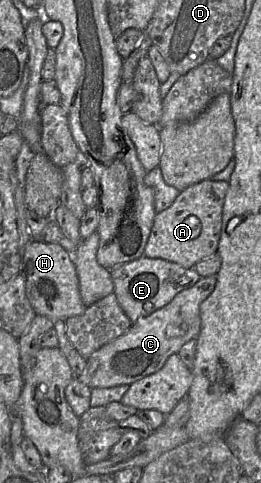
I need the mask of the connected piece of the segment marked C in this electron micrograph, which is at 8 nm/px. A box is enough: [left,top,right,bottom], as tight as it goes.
[76,275,216,388]

